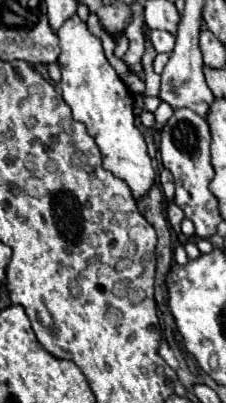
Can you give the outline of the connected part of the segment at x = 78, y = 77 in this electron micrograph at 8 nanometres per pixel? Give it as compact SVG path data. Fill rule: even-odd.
M79 16L67 20L57 32L57 36L61 48L61 96L73 110L73 118L83 122L87 134L97 142L103 156L103 168L125 180L135 200L147 196L151 186L155 184L157 174L151 166L145 138L133 122L133 94L127 90L113 66L107 62L101 40L87 30L87 24L81 22Z

